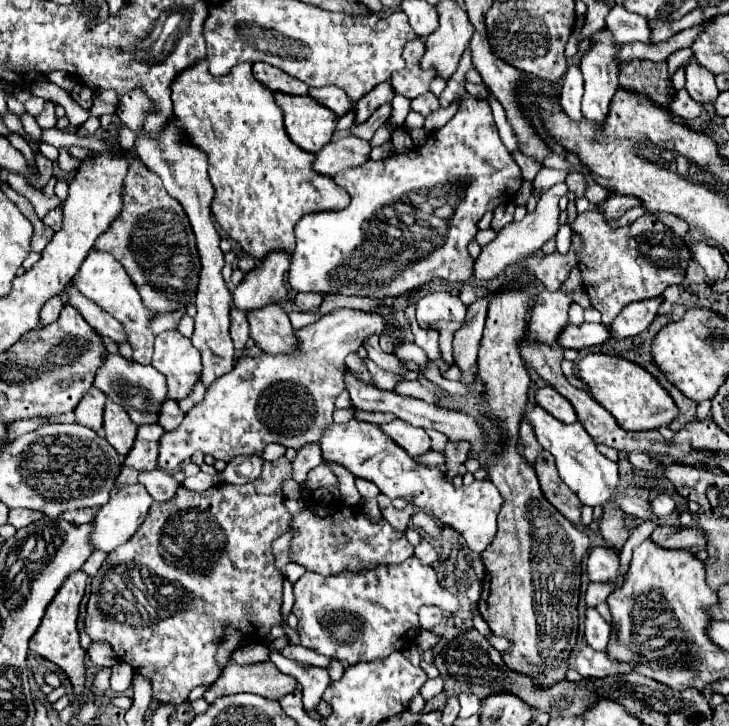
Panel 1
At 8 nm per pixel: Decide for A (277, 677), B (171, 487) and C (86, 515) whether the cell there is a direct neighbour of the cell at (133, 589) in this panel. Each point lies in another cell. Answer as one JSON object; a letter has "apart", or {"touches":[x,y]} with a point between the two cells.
{"A":{"touches":[216,679]},"B":{"touches":[168,499]},"C":"apart"}

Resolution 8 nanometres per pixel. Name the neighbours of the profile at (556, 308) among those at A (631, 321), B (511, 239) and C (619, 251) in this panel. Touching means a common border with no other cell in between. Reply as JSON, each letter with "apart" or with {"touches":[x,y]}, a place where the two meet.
{"A":"apart","B":"apart","C":{"touches":[552,290]}}

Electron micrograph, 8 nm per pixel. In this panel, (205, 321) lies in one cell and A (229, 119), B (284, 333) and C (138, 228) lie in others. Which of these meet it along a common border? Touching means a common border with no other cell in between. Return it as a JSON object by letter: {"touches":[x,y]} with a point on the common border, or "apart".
{"A":{"touches":[206,160]},"B":"apart","C":{"touches":[184,212]}}

